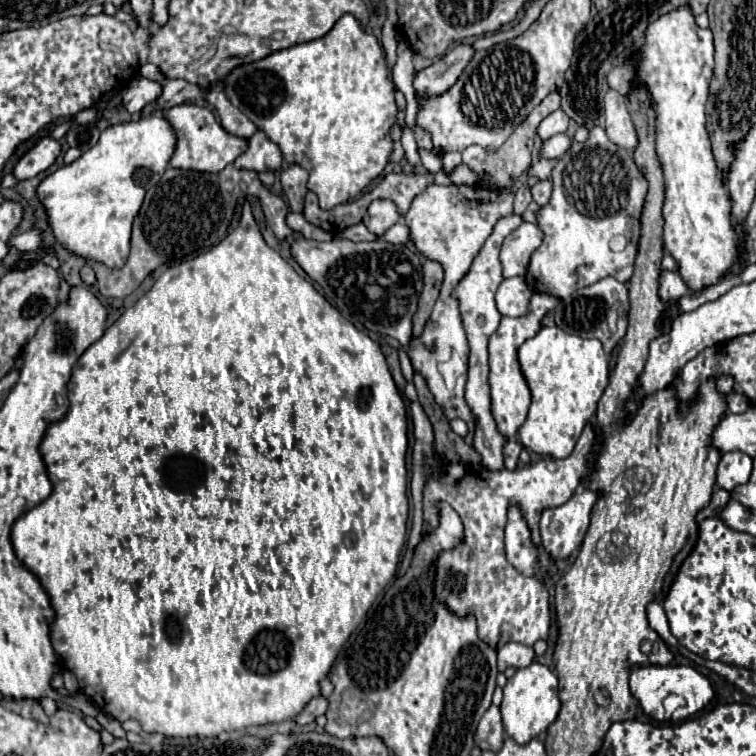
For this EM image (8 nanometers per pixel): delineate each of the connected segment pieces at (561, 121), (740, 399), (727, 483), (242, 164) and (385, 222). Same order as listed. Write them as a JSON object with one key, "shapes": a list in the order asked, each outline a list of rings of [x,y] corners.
{"shapes":[[[[554,110],[554,112],[550,112],[550,114],[540,122],[540,126],[538,126],[538,134],[540,134],[540,138],[542,138],[542,140],[548,140],[548,138],[552,138],[554,134],[566,132],[566,128],[568,128],[568,120],[570,120],[570,118],[566,118],[566,114],[564,114],[562,110]]],[[[730,392],[726,396],[726,404],[728,404],[730,412],[744,412],[748,408],[748,400],[742,394],[736,394],[736,392]]],[[[726,452],[718,464],[716,484],[724,490],[732,490],[738,484],[746,484],[752,472],[752,458],[742,452]]],[[[260,130],[248,140],[248,150],[234,160],[238,170],[254,170],[254,172],[278,172],[282,170],[282,152],[280,148],[266,138]]],[[[374,200],[370,206],[368,206],[368,212],[366,212],[366,218],[364,218],[364,224],[370,232],[382,236],[390,226],[394,226],[396,222],[400,222],[400,214],[394,206],[394,202],[390,200]]]]}

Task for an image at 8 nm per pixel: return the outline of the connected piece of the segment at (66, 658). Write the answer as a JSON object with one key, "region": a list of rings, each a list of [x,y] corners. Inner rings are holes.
{"region":[[[248,201],[243,203],[238,228],[234,228],[212,250],[172,264],[154,282],[152,290],[146,292],[134,304],[134,310],[126,310],[124,314],[126,314],[126,318],[122,318],[122,322],[118,322],[118,326],[106,328],[104,336],[100,340],[96,340],[74,364],[72,378],[68,382],[70,408],[62,420],[52,422],[46,428],[46,434],[40,442],[40,454],[46,464],[48,478],[54,484],[52,494],[36,508],[24,512],[12,526],[12,546],[14,546],[16,556],[28,566],[28,570],[32,570],[38,576],[40,584],[48,592],[52,606],[56,610],[56,618],[50,628],[52,646],[54,646],[56,654],[60,656],[60,660],[64,662],[64,666],[76,674],[78,688],[82,694],[86,694],[104,714],[108,714],[120,722],[124,722],[128,718],[138,720],[146,732],[158,732],[158,734],[166,734],[170,738],[215,738],[224,732],[230,732],[230,730],[258,726],[258,724],[270,724],[270,722],[284,722],[288,718],[294,718],[302,712],[302,708],[314,696],[320,694],[320,680],[326,678],[340,648],[350,638],[350,634],[356,630],[356,626],[365,620],[372,602],[384,592],[396,576],[400,552],[402,552],[404,540],[407,538],[409,518],[409,504],[408,498],[406,498],[406,450],[408,450],[406,405],[402,402],[402,396],[394,384],[394,379],[390,376],[390,370],[388,370],[388,364],[384,360],[380,346],[367,333],[358,330],[352,322],[346,320],[322,294],[316,292],[316,288],[306,278],[302,278],[286,260],[282,260],[282,256],[276,250],[272,250],[264,242],[264,238],[258,230],[258,224],[254,222]],[[162,570],[174,570],[174,574],[170,574],[170,590],[162,590]]]}

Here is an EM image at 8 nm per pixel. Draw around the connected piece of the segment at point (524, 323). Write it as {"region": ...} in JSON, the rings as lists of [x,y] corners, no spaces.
{"region":[[[534,292],[532,300],[530,300],[530,312],[528,316],[520,316],[520,318],[510,318],[510,316],[502,316],[498,330],[490,336],[490,344],[488,344],[488,352],[490,352],[490,390],[492,390],[492,414],[496,420],[496,426],[500,430],[502,436],[506,438],[514,438],[518,428],[522,426],[522,422],[526,420],[528,414],[528,406],[530,406],[530,390],[526,386],[526,380],[520,372],[520,364],[516,358],[518,346],[522,342],[526,342],[528,338],[536,336],[540,330],[540,322],[544,318],[544,314],[548,310],[552,310],[556,306],[554,296],[550,294],[542,294],[542,292]]]}

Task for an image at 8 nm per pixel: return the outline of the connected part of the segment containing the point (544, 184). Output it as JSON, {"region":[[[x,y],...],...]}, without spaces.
{"region":[[[540,180],[530,188],[530,192],[532,192],[532,198],[538,206],[546,206],[548,200],[550,200],[550,194],[552,194],[552,182],[550,180]]]}

